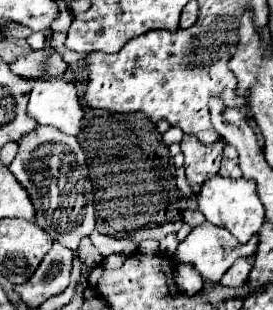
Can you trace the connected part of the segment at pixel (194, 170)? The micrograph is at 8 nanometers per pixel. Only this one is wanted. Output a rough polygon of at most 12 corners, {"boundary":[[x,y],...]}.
{"boundary":[[184,135],[184,169],[194,195],[218,173],[222,141]]}

